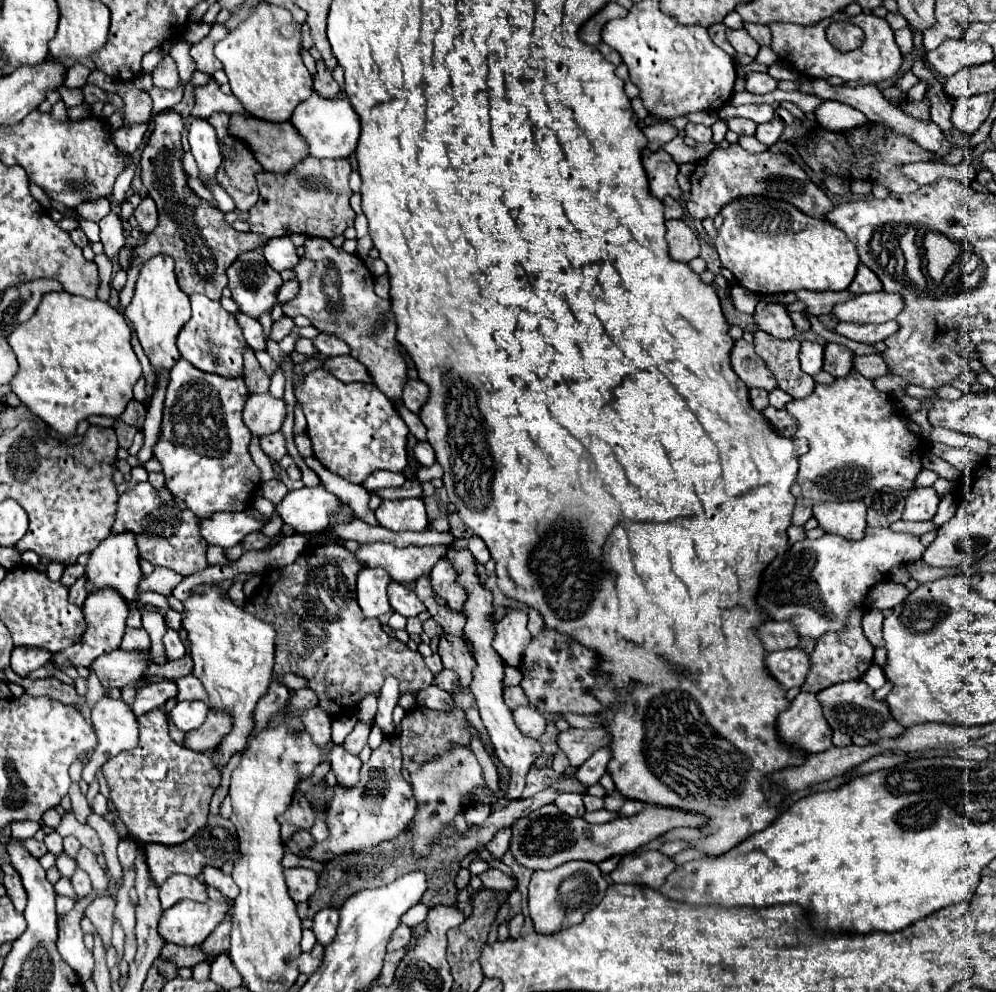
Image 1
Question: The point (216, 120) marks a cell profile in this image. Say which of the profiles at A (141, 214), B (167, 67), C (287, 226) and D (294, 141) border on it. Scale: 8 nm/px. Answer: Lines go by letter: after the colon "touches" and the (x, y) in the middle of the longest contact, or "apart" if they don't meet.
A: apart
B: apart
C: touches (258, 189)
D: touches (244, 142)

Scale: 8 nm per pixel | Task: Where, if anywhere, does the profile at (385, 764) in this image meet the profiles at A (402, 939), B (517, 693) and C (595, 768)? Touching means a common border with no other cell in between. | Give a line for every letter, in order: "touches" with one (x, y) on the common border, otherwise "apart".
A: apart
B: apart
C: apart

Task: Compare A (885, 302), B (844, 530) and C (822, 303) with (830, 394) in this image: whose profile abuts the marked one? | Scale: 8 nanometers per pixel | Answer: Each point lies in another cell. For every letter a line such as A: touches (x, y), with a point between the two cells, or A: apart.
A: apart
B: touches (832, 501)
C: apart

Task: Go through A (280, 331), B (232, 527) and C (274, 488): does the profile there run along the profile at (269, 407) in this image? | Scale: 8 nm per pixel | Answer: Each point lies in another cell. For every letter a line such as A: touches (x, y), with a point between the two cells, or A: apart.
A: apart
B: apart
C: apart

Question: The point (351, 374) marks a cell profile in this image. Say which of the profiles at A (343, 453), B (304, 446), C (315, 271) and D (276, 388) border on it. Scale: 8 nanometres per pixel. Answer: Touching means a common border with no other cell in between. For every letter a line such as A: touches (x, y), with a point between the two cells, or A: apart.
A: touches (344, 381)
B: apart
C: touches (363, 365)
D: apart

